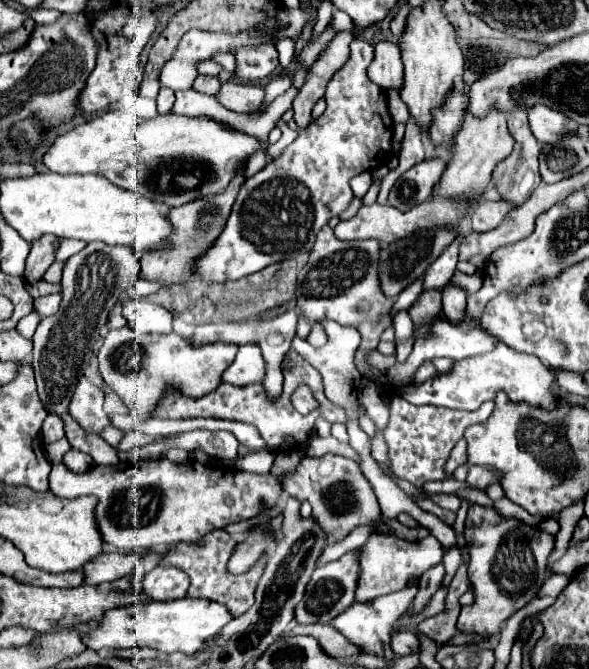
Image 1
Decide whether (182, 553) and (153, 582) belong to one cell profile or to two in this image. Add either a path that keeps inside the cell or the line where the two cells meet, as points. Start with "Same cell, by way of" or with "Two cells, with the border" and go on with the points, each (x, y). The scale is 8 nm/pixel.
Two cells, with the border (159, 565), (174, 566), (175, 568), (180, 568), (183, 572), (186, 572), (186, 577), (190, 578), (190, 586), (187, 590), (186, 597)

